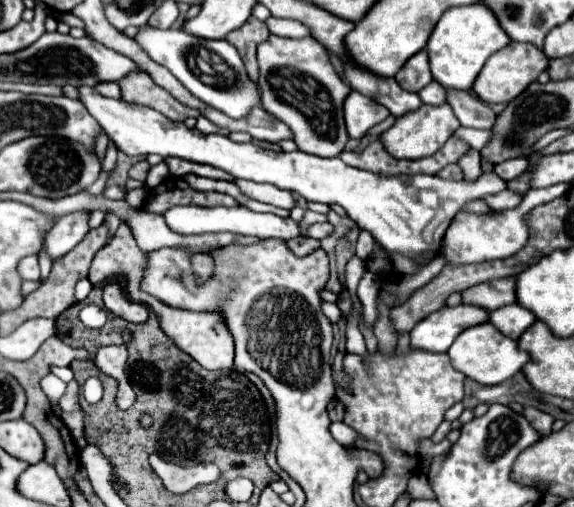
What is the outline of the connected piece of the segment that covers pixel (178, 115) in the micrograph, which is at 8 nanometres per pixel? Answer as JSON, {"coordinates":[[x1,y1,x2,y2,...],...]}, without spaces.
{"coordinates":[[134,70,124,76,118,80,118,86,122,90,122,100,154,108,174,122,184,122,186,118,200,116,200,112,194,112,194,108,186,108,174,100,174,96,170,96,164,88,158,88,158,84,154,84,154,80,150,80,150,76,142,70]]}

